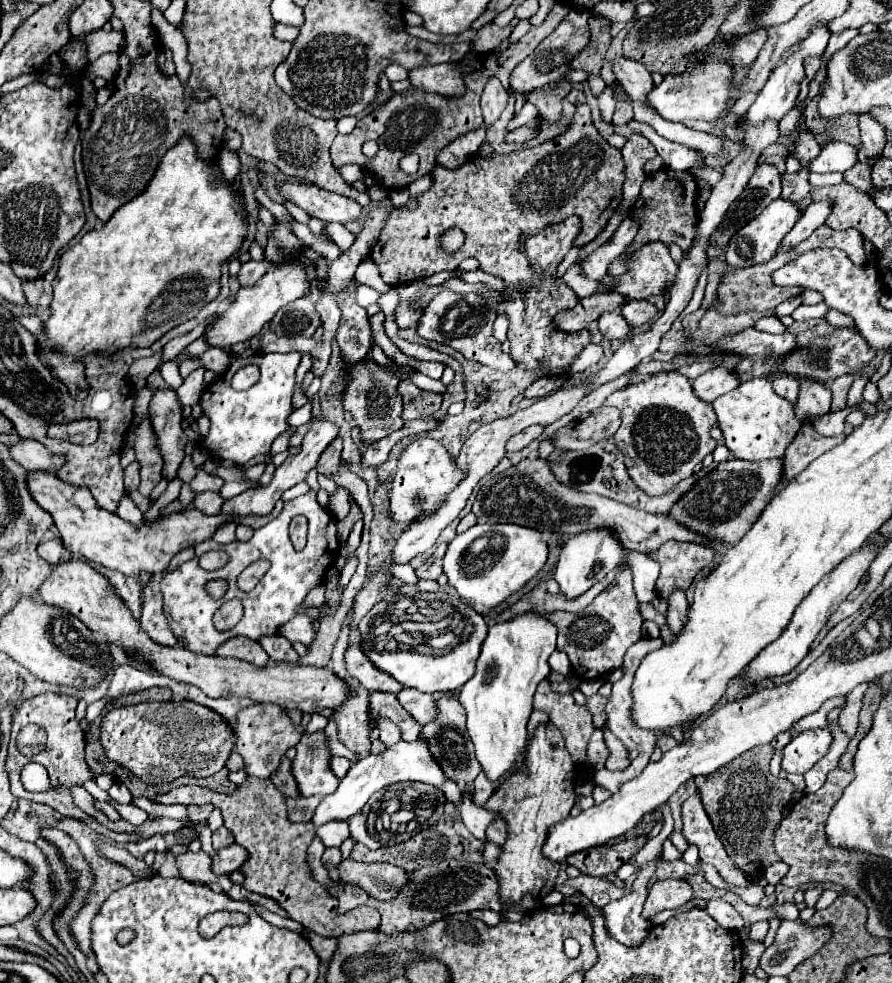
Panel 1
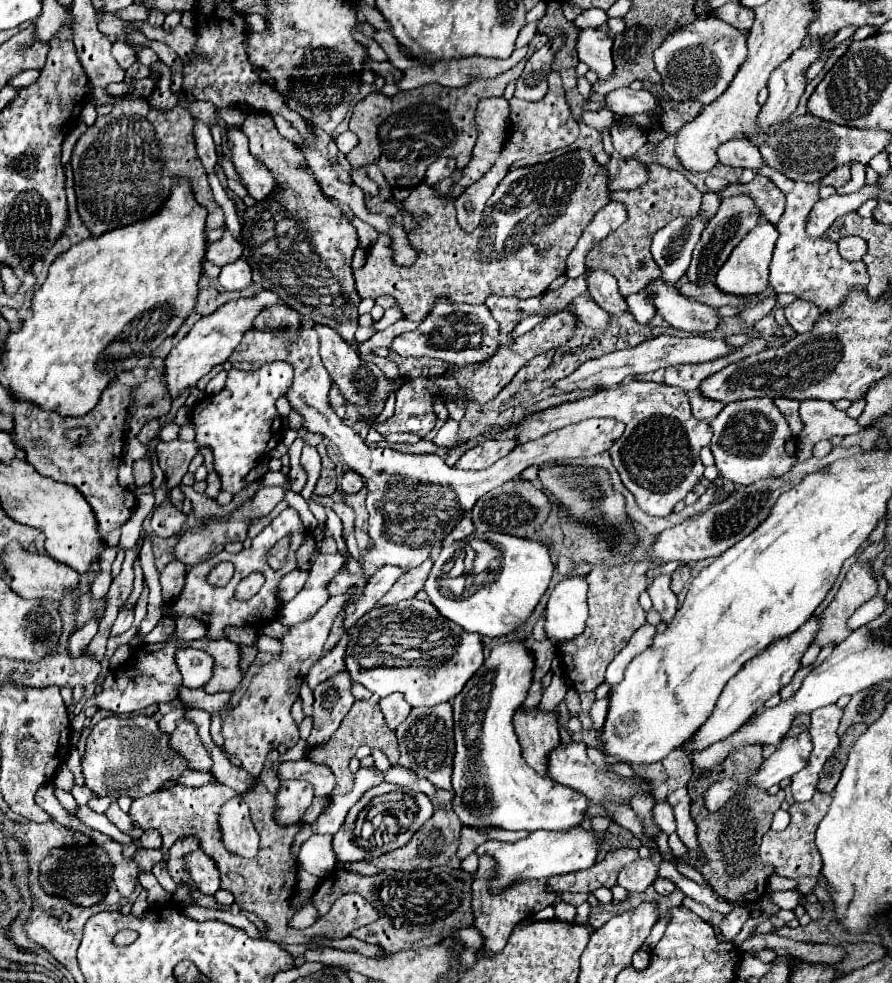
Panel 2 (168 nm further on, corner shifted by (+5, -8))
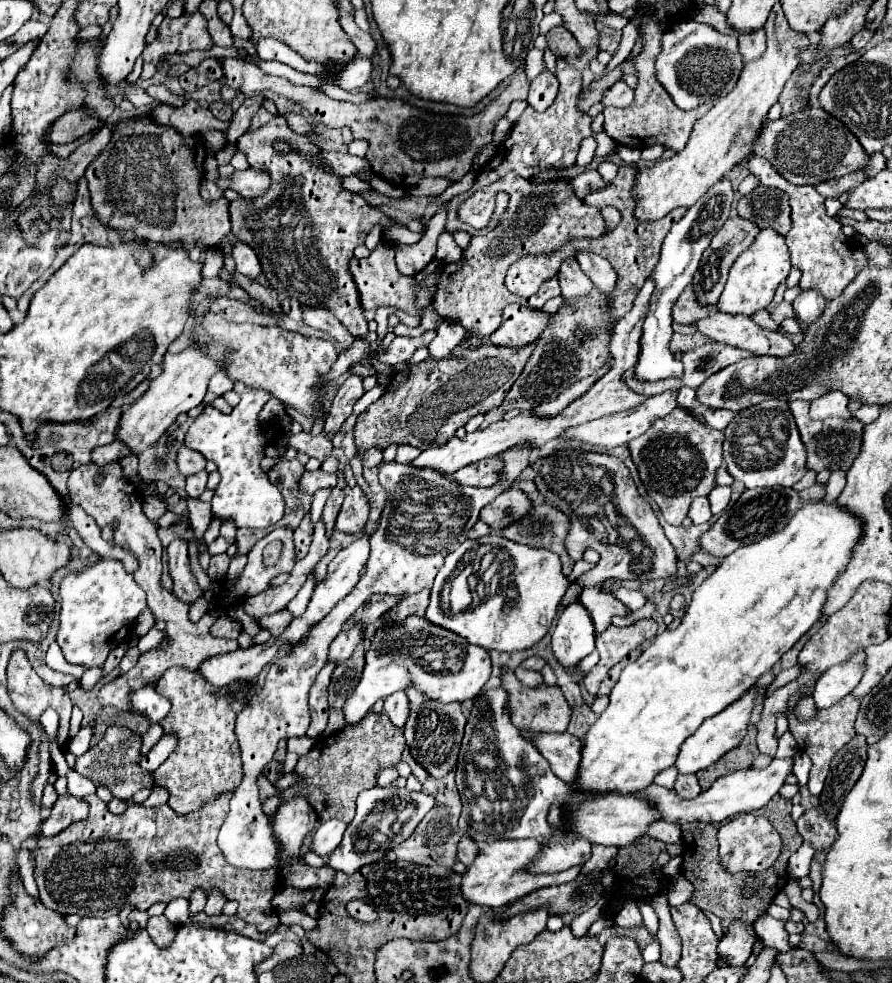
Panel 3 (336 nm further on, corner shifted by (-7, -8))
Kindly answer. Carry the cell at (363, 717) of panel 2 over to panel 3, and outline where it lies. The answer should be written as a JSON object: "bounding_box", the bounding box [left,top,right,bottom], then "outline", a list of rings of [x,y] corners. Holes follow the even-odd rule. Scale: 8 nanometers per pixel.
{"bounding_box":[281,711,405,823],"outline":[[[369,711],[357,725],[347,725],[335,735],[321,737],[311,753],[299,757],[293,773],[299,777],[295,787],[289,787],[281,795],[281,803],[293,797],[305,797],[321,821],[341,819],[351,823],[355,815],[355,799],[361,791],[377,785],[377,773],[381,769],[395,767],[401,761],[405,748],[403,729],[397,729],[385,713]]]}

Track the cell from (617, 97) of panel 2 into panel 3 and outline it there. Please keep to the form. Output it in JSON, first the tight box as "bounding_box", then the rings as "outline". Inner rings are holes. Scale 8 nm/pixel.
{"bounding_box":[601,81,633,107],"outline":[[[617,81],[613,87],[605,91],[601,103],[613,107],[629,107],[633,103],[633,89],[627,87],[623,81]]]}

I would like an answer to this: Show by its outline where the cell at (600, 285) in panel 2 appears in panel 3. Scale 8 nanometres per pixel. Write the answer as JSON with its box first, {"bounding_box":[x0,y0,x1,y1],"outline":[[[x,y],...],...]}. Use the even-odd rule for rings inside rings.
{"bounding_box":[575,253,617,295],"outline":[[[575,253],[575,259],[579,261],[579,265],[587,273],[587,277],[593,281],[593,285],[599,287],[605,295],[609,295],[615,289],[617,273],[609,265],[609,261],[605,261],[603,257],[599,257],[595,253]]]}

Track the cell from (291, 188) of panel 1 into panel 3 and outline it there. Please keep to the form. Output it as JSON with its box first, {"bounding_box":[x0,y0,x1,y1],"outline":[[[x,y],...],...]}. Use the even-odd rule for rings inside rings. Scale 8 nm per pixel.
{"bounding_box":[217,167,269,197],"outline":[[[249,167],[245,171],[235,171],[231,177],[219,177],[217,187],[221,191],[231,189],[241,197],[259,197],[269,187],[269,175]]]}

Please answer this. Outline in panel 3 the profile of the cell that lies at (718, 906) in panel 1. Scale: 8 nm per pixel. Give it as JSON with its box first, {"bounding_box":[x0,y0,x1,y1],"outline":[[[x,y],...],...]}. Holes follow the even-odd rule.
{"bounding_box":[717,921,755,967],"outline":[[[733,921],[731,923],[731,931],[719,941],[719,947],[717,947],[717,967],[725,967],[725,965],[743,965],[749,955],[751,955],[751,941],[755,939],[755,931],[747,931],[747,927],[743,929],[743,925],[739,921]]]}

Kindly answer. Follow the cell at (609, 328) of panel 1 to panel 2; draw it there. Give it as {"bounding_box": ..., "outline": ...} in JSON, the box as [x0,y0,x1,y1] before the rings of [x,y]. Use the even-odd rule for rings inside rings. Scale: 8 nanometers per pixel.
{"bounding_box":[573,295,609,331],"outline":[[[579,295],[577,299],[573,299],[573,303],[575,303],[575,315],[579,317],[581,325],[591,327],[595,331],[605,331],[605,327],[609,327],[609,315],[587,295]]]}

